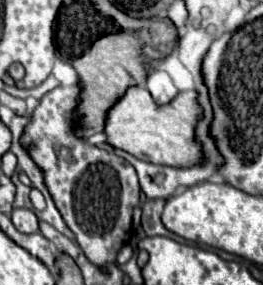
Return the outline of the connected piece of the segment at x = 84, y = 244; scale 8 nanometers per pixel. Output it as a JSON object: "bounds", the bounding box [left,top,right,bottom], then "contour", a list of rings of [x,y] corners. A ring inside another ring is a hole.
{"bounds":[21,86,141,266],"contour":[[[79,86],[55,88],[41,98],[31,124],[25,128],[21,142],[31,146],[31,156],[43,168],[45,184],[59,208],[65,224],[75,234],[85,256],[95,266],[115,262],[117,252],[129,240],[133,210],[141,204],[139,182],[135,168],[97,146],[91,146],[71,134],[73,122],[69,120],[79,102]]]}

